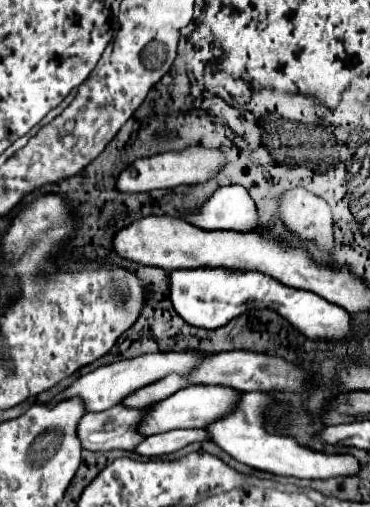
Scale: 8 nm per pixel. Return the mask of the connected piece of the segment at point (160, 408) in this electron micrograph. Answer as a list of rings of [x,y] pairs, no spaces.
[[[192,386],[178,390],[172,398],[166,398],[164,402],[158,402],[148,410],[140,422],[136,424],[136,432],[142,436],[162,434],[176,428],[204,428],[208,422],[214,422],[224,410],[232,404],[232,398],[236,398],[236,390],[228,390],[226,386]]]

